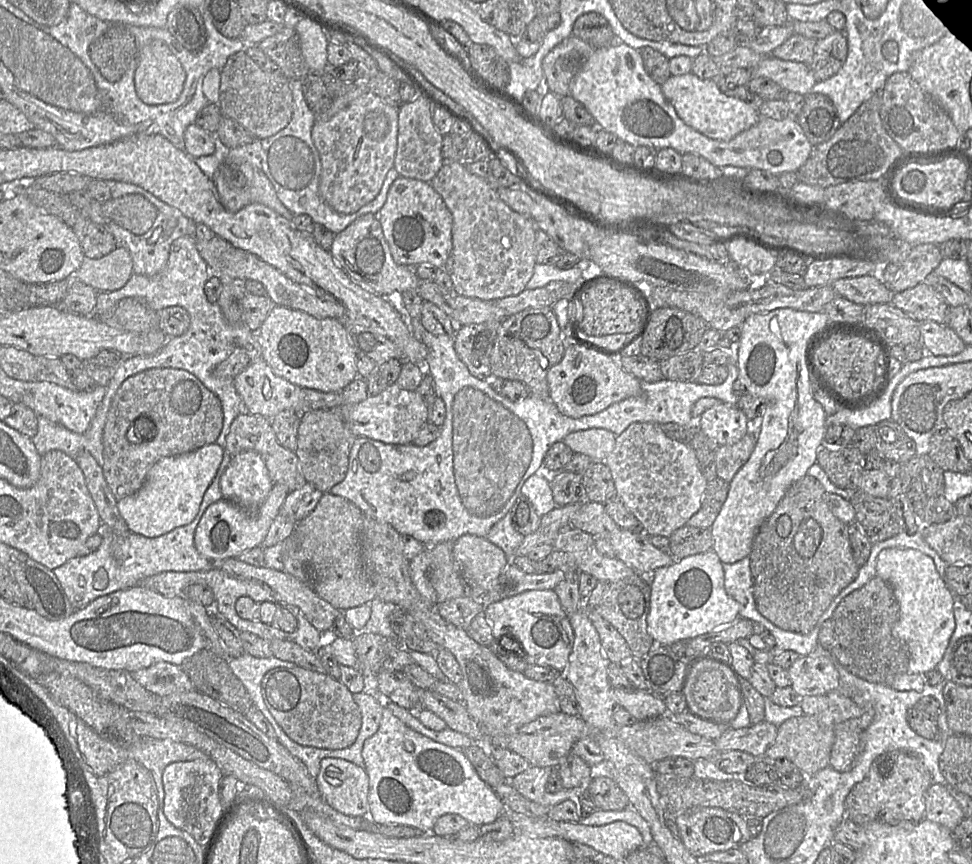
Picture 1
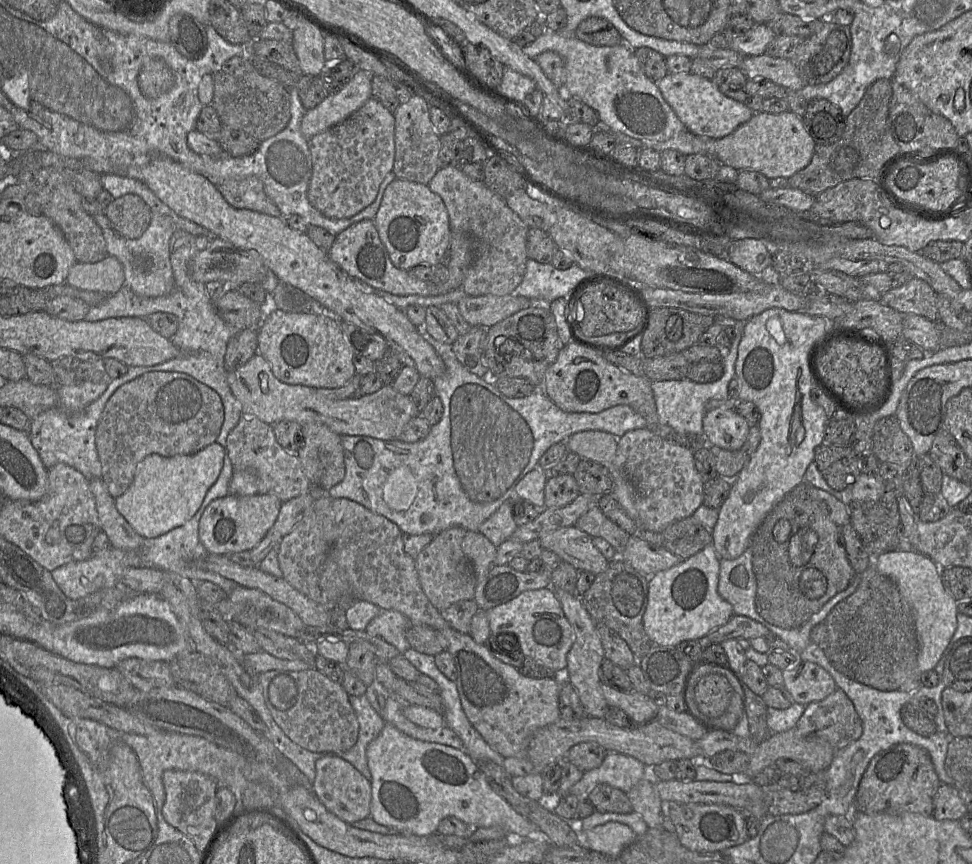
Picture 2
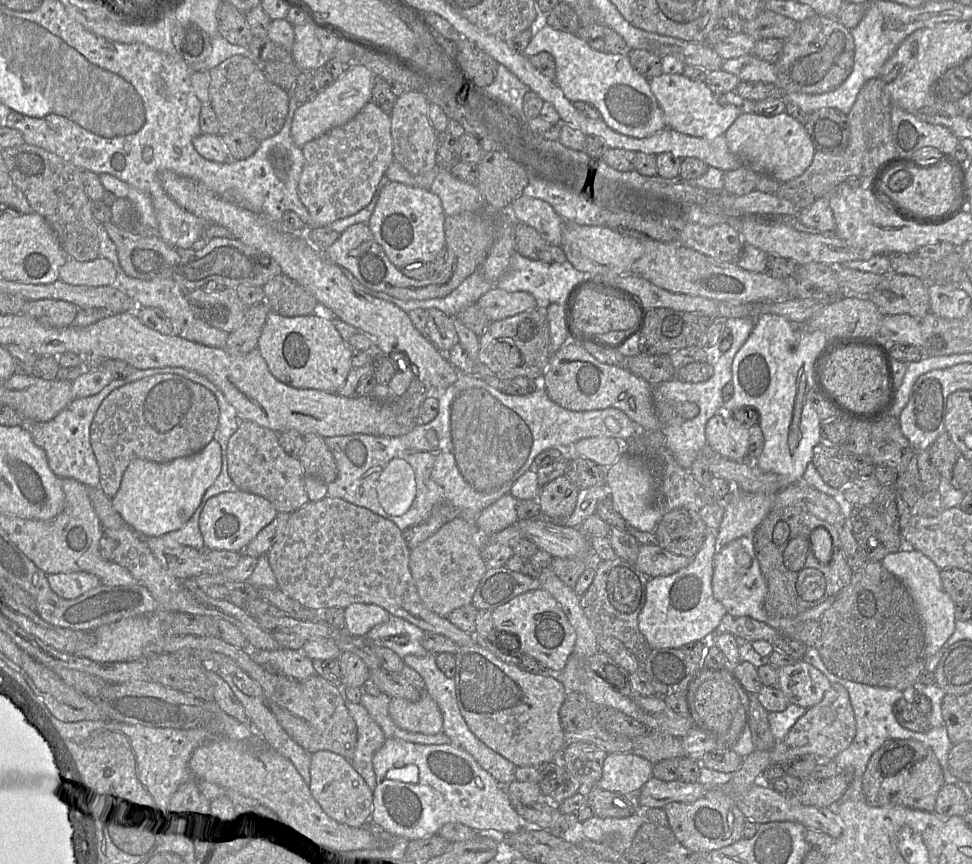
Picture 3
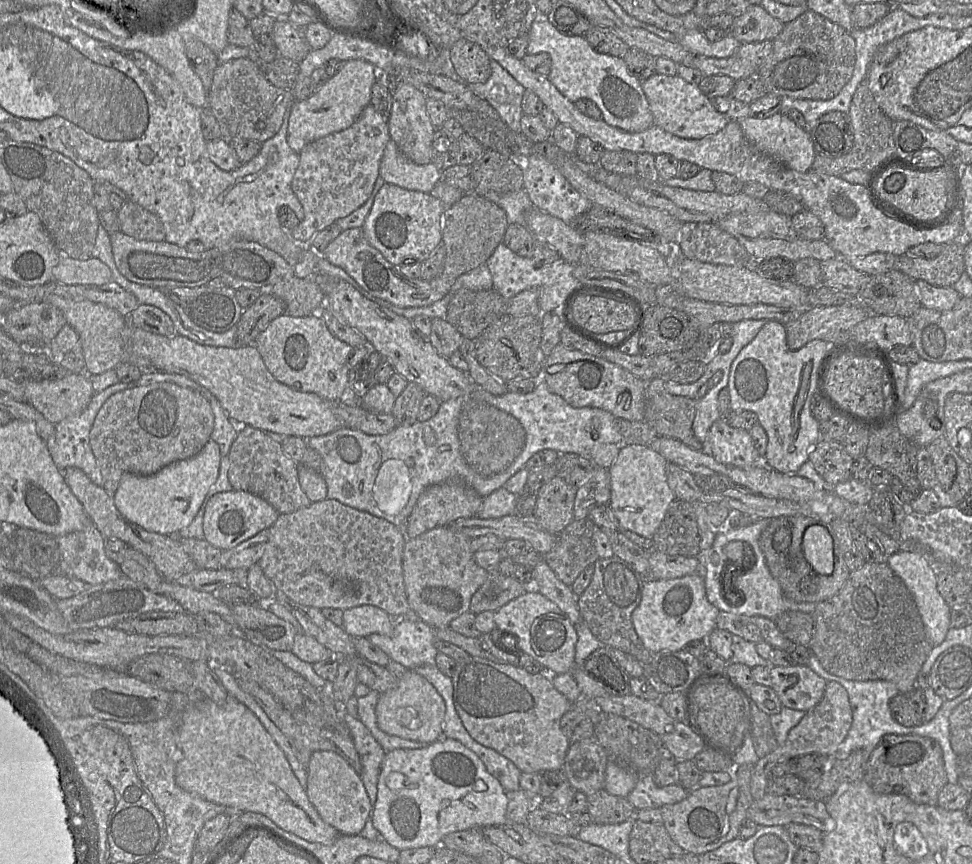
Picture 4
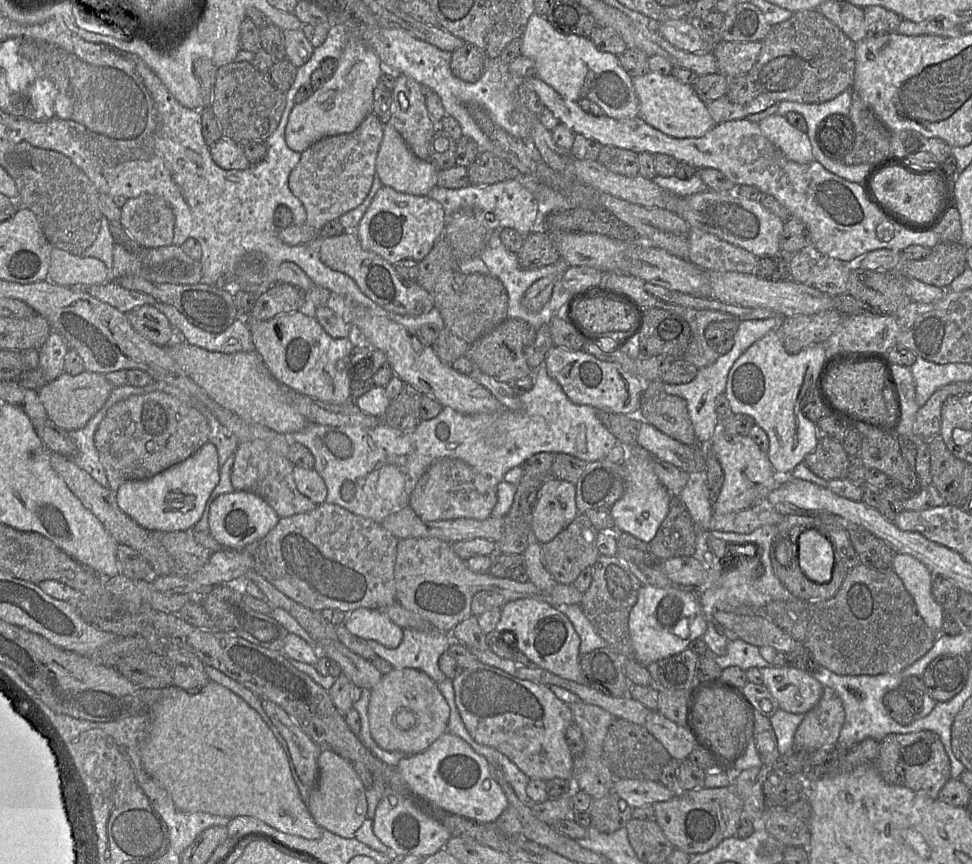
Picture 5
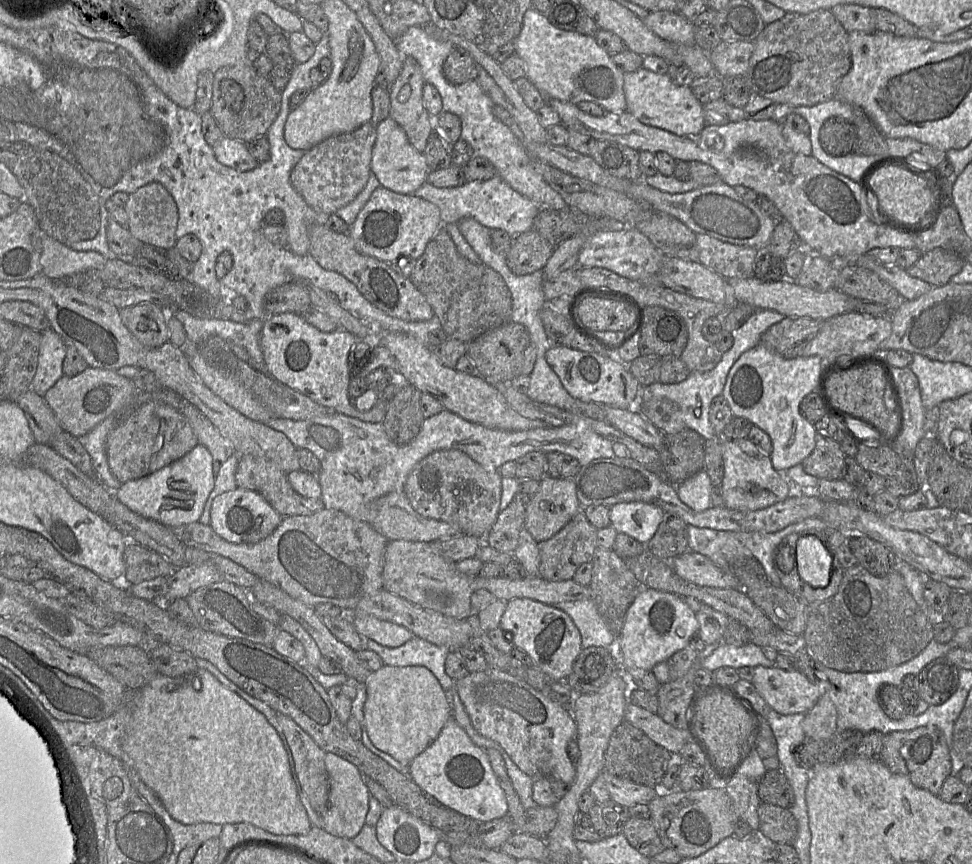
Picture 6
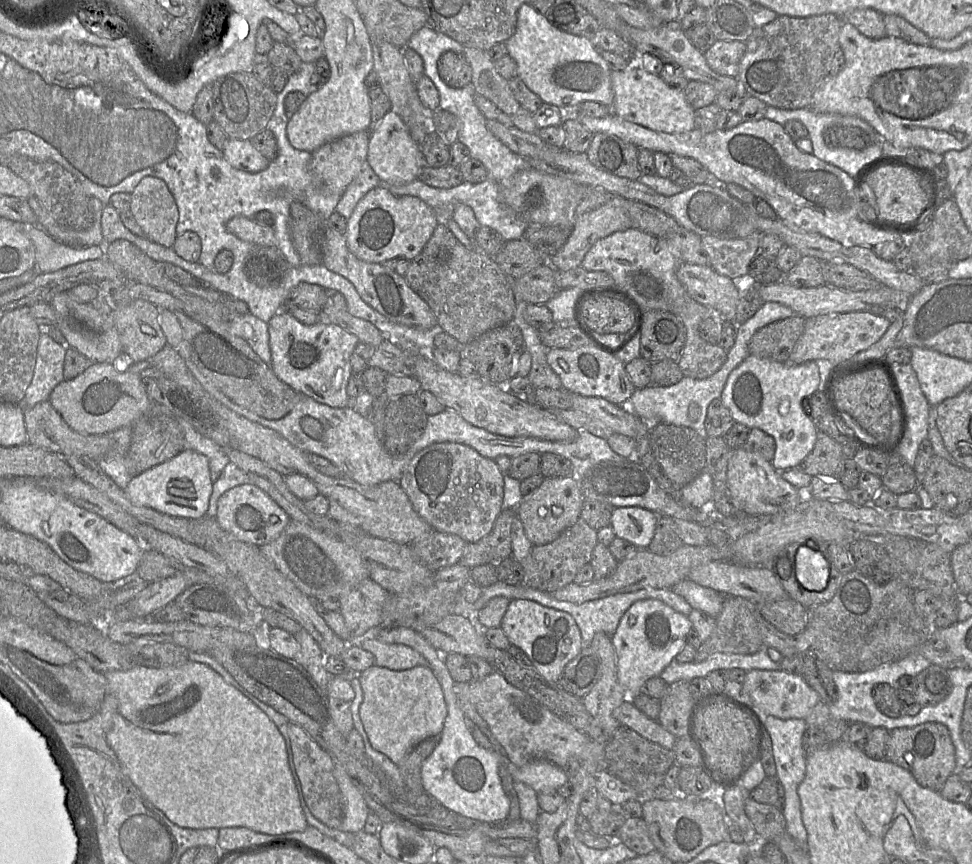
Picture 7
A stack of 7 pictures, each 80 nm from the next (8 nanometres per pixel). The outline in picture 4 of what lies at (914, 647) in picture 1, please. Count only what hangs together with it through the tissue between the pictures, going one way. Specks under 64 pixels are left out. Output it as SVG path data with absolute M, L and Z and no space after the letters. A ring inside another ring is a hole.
M900 549L889 557L887 565L903 580L912 593L932 646L939 645L943 642L951 627L951 608L937 590L937 570L933 564L933 559L924 552L911 552L907 549Z

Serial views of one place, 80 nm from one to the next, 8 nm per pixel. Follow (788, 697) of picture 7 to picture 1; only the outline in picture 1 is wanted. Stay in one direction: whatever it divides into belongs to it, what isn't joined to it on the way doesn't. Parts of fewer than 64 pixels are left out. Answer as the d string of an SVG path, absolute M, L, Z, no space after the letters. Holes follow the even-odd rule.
M819 646L811 654L800 656L788 669L792 689L800 696L827 695L839 688L839 673L826 651Z

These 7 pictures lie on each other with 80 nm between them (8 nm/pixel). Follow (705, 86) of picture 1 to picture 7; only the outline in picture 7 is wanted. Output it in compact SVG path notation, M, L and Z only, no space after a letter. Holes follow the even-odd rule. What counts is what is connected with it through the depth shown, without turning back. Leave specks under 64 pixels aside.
M637 61L621 71L612 71L614 100L611 111L619 117L666 133L684 133L695 129L695 109L687 102L684 91L670 87L658 74L652 74Z

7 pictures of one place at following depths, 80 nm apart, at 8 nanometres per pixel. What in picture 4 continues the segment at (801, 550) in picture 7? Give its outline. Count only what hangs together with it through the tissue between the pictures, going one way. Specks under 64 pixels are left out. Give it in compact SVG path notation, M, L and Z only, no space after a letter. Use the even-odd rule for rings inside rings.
M810 526L804 533L803 552L807 562L819 574L830 575L834 569L831 533L823 526Z

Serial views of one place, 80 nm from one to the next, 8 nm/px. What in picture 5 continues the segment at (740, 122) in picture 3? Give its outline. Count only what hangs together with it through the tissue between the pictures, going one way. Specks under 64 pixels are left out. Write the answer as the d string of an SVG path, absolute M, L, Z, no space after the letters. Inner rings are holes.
M772 114L758 122L762 134L789 160L797 163L814 161L807 133L791 125L785 116Z

